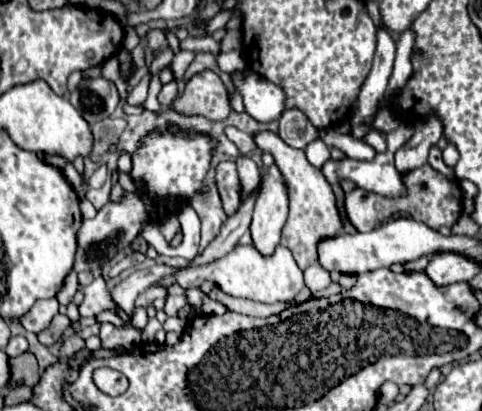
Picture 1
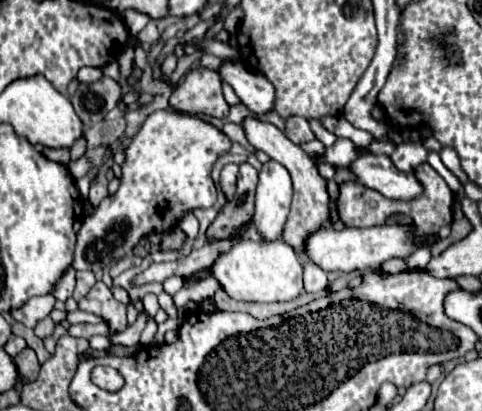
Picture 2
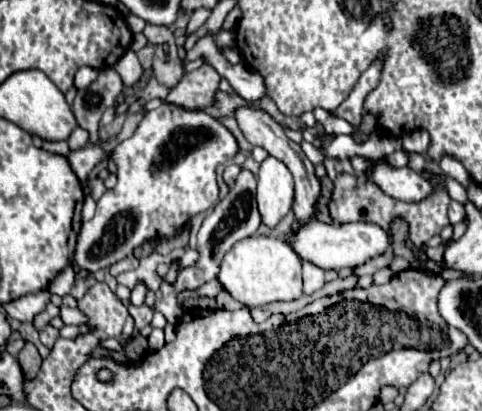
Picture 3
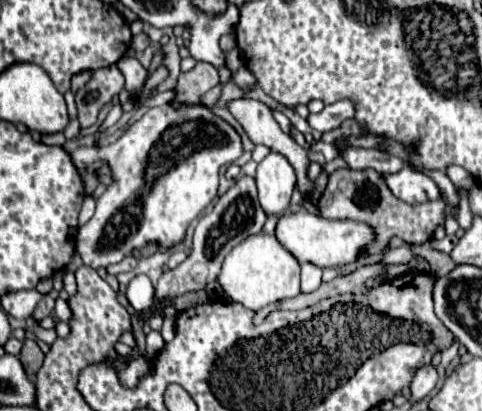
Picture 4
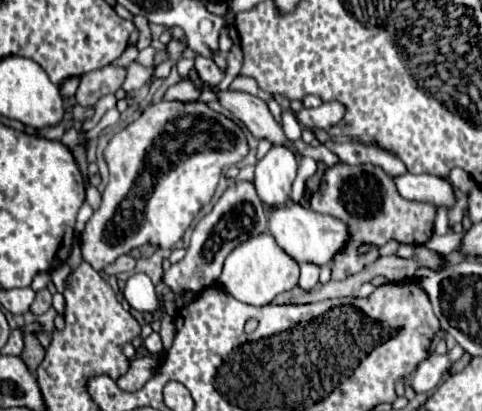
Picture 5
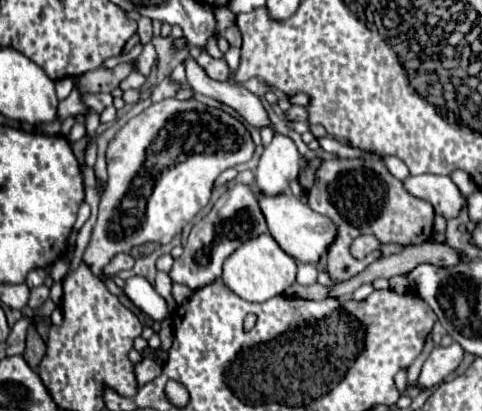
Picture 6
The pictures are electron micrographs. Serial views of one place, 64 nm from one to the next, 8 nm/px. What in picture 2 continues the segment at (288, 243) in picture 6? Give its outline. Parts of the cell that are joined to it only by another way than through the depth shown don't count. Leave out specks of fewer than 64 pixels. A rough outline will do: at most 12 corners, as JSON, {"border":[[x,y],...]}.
{"border":[[412,226],[318,228],[304,254],[322,270],[408,258]]}

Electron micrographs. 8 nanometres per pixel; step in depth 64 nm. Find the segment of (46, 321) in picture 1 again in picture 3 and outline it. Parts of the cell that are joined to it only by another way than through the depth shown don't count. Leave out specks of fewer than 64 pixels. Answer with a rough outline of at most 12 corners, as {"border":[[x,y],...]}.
{"border":[[50,292],[26,294],[4,304],[10,318],[32,322]]}

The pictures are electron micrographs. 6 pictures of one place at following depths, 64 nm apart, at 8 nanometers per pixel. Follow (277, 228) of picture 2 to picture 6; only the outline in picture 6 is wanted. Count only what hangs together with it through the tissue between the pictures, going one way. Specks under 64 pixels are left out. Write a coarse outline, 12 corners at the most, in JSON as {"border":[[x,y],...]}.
{"border":[[276,132],[256,168],[256,186],[280,194],[302,164],[290,136]]}

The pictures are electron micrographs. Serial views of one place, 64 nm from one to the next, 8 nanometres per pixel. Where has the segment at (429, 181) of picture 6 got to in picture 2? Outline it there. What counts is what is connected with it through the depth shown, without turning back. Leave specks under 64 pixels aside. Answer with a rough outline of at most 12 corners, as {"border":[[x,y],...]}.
{"border":[[366,154],[350,166],[364,186],[386,198],[424,192],[414,172],[388,156]]}

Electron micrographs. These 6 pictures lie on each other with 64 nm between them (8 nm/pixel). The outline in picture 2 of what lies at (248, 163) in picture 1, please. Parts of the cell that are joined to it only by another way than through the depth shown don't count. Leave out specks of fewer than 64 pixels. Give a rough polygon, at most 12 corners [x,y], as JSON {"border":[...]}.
{"border":[[240,164],[236,194],[206,230],[208,240],[240,238],[254,222],[258,172]]}

